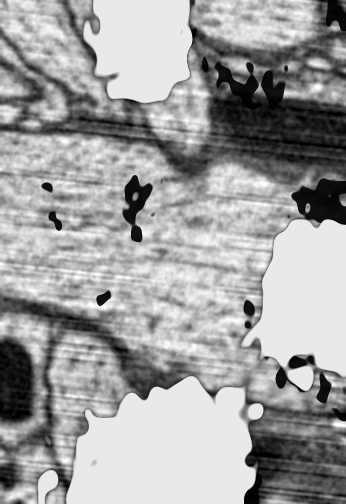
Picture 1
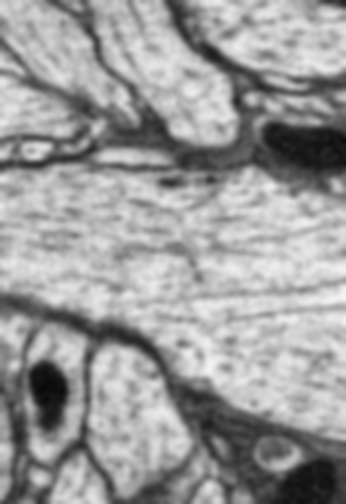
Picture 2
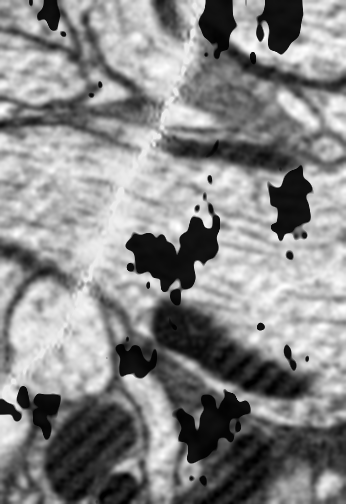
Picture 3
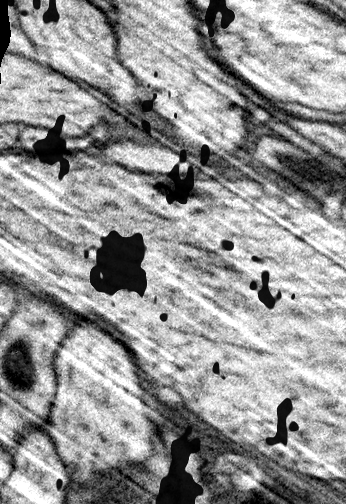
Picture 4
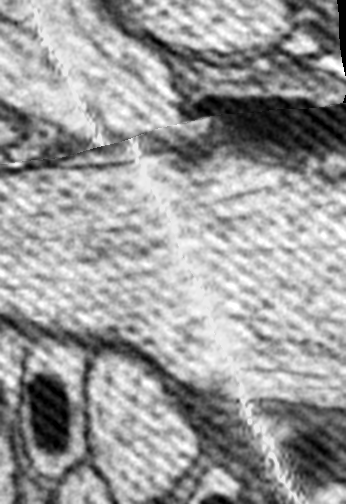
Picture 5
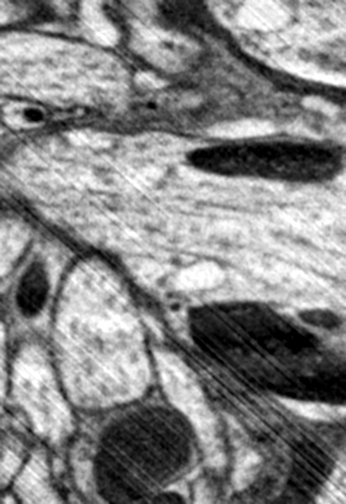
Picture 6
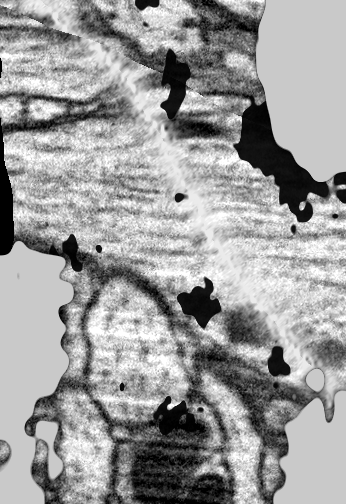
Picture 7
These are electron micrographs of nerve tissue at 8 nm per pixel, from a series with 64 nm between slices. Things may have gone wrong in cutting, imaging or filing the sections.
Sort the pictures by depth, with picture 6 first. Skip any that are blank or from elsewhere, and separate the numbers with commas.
6, 3, 7, 4, 2, 5, 1

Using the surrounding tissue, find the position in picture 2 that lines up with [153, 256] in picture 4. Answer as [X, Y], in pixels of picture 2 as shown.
[165, 249]

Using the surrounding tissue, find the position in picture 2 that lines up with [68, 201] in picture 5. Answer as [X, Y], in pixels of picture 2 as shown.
[83, 198]

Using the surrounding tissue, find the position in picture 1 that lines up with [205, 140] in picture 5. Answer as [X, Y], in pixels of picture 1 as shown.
[203, 136]

